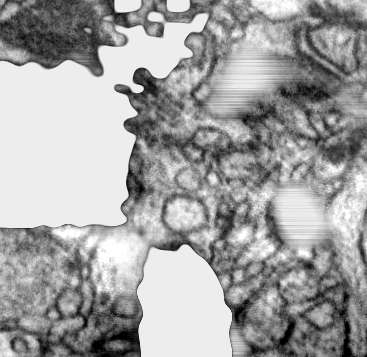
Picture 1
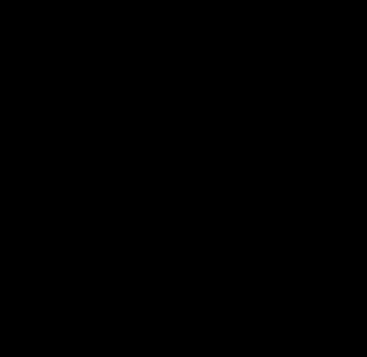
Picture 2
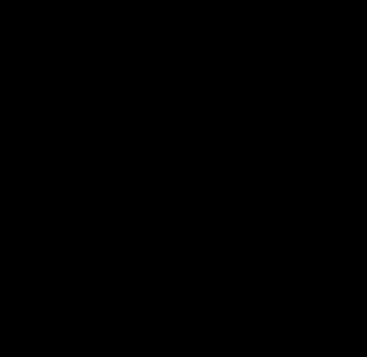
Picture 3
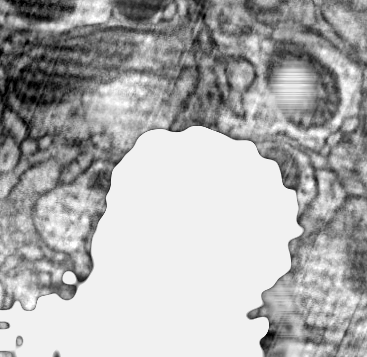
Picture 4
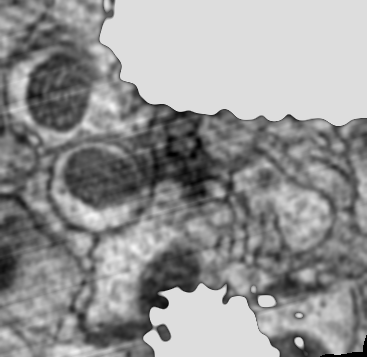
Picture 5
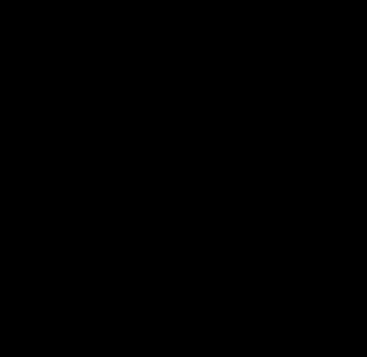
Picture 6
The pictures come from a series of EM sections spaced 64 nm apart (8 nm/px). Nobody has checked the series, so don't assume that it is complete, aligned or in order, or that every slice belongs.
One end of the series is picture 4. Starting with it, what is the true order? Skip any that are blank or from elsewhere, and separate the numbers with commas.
4, 5, 1

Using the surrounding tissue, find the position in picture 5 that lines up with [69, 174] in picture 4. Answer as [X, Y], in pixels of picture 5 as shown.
[297, 174]

